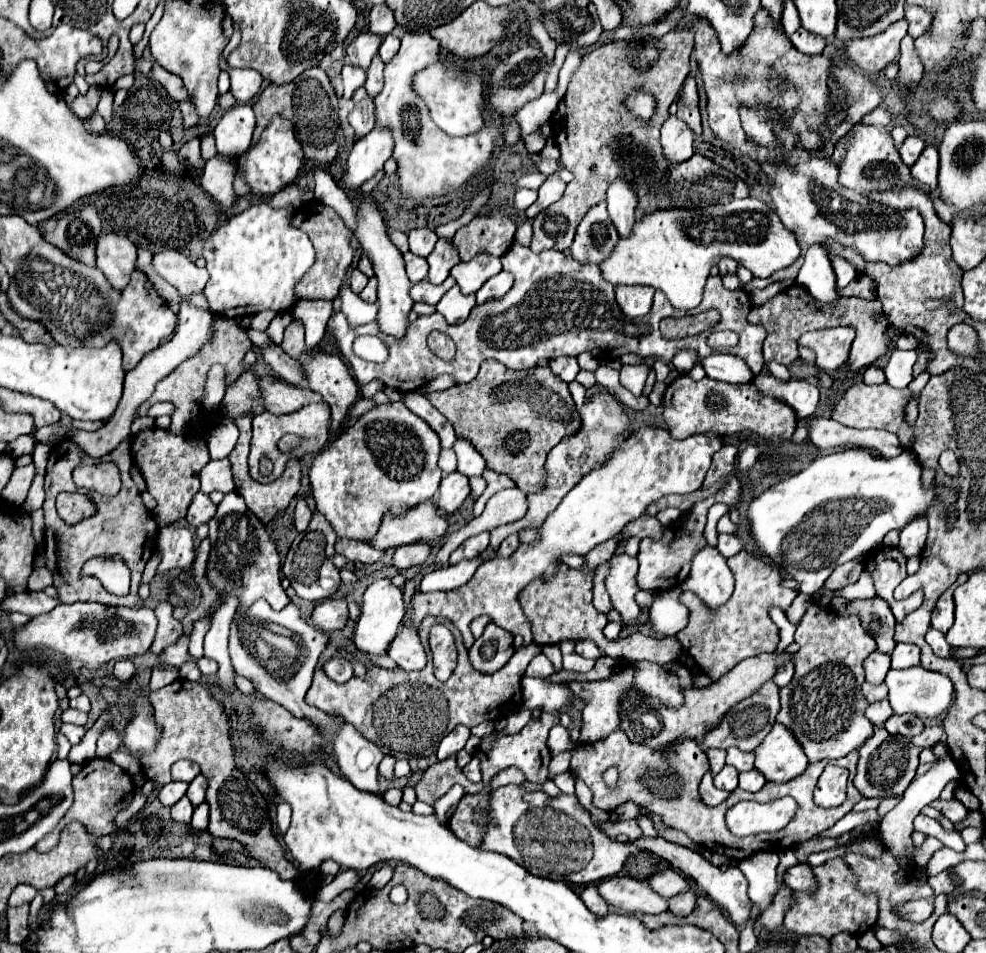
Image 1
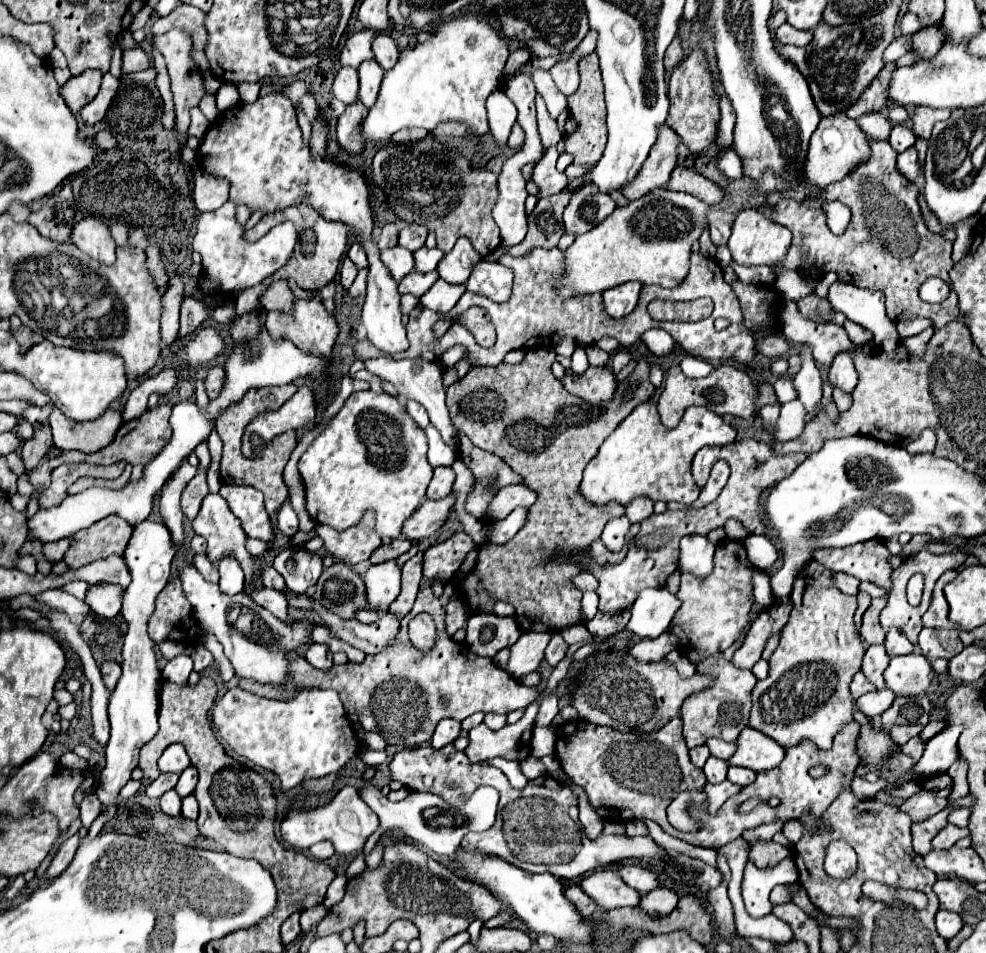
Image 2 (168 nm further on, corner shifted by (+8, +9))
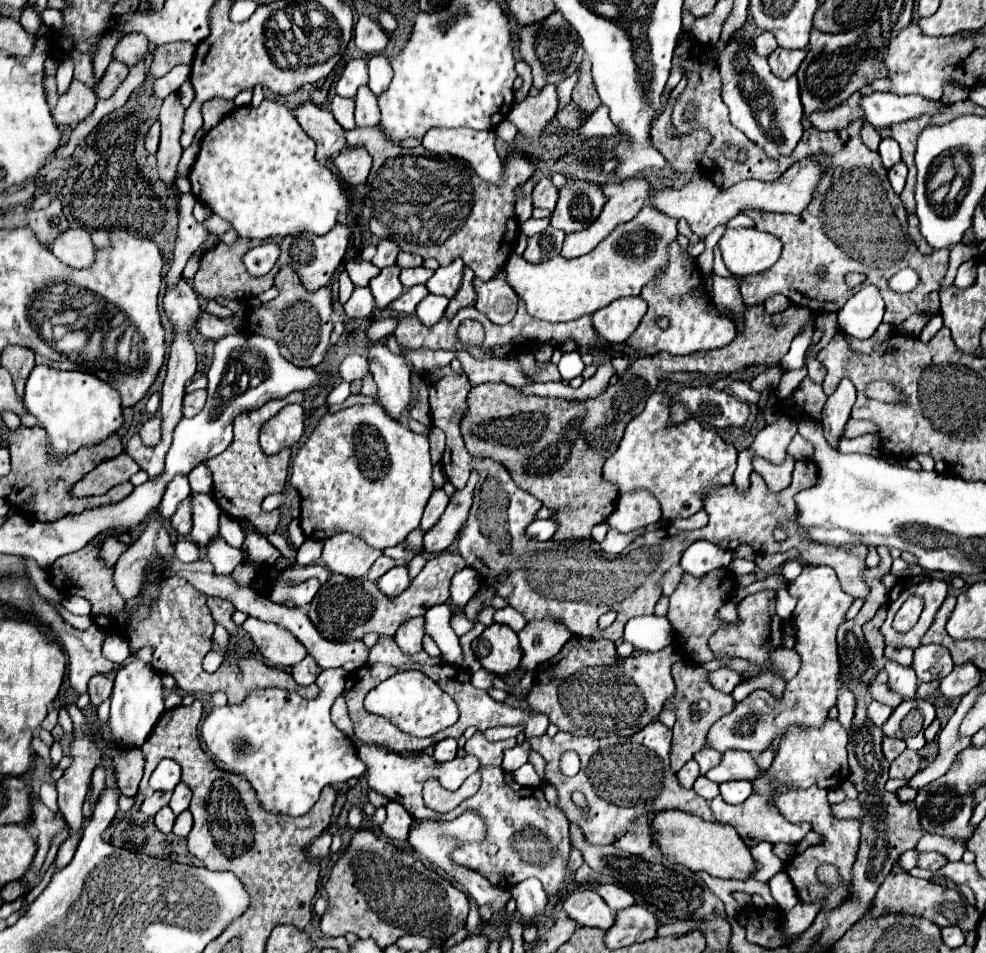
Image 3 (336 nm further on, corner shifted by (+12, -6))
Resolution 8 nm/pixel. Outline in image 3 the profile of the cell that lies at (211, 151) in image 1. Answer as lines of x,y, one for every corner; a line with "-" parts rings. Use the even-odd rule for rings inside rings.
195,137
195,141
189,145
189,149
183,149
183,157
179,161
179,175
183,175
183,177
189,175
193,163
195,163
195,157
199,153
199,141
201,141
201,137

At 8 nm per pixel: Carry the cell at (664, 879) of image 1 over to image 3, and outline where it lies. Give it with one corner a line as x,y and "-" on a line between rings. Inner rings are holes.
599,885
597,887
597,893
601,895
601,899
605,899
605,903
613,909
613,911
619,911
619,909
625,909
629,905
635,903
633,895
629,891
625,891
623,887
617,887
617,885

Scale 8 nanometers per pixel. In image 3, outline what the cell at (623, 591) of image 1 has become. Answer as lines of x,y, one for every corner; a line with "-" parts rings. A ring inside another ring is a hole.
644,528
630,533
619,533
617,529
609,529
607,535
605,535
605,539
603,539
603,543
601,543
601,549
603,549
605,553
617,555
617,553
621,553
621,551
629,545
629,541
633,541
635,537
638,537
643,533

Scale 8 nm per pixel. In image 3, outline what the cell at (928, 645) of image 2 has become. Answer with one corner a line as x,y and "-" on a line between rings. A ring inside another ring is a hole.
921,645
915,649
913,669
919,681
939,681
953,671
949,649
941,645

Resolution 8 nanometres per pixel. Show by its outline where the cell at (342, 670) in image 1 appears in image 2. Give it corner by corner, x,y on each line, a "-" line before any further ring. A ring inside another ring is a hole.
311,644
305,658
307,658
309,664
313,664
319,670
327,670
327,668
335,666
333,664
333,654
329,652
329,648
325,648
325,644

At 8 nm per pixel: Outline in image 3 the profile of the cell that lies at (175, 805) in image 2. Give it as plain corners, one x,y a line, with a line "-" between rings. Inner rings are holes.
163,807
163,809
155,815
155,825
157,825
157,829
163,831
163,833
171,833
173,823
175,823
175,813
171,811
171,807

